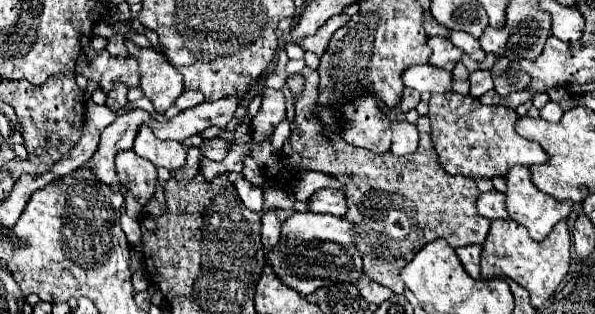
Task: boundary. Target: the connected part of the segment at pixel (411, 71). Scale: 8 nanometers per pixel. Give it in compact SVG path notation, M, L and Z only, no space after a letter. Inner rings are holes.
M421 64L421 66L407 68L403 72L403 82L407 88L413 88L417 92L447 94L447 92L451 92L453 76L451 76L451 72L437 68L433 64Z

